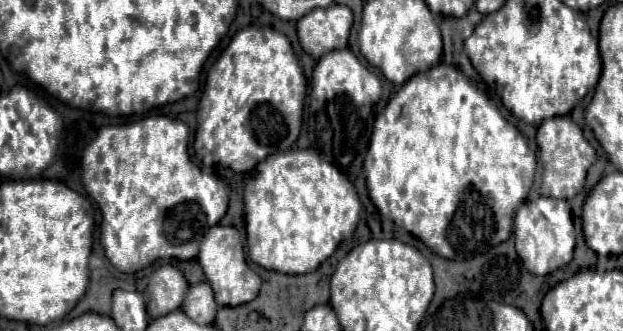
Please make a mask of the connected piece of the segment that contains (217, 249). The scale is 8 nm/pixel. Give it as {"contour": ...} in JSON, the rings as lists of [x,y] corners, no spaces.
{"contour":[[[223,225],[211,227],[205,235],[205,239],[201,241],[197,261],[203,267],[203,273],[205,273],[207,281],[211,283],[211,287],[215,291],[215,301],[219,305],[237,307],[237,305],[249,303],[257,297],[259,287],[261,287],[261,277],[247,265],[243,241],[235,227],[223,227]]]}

